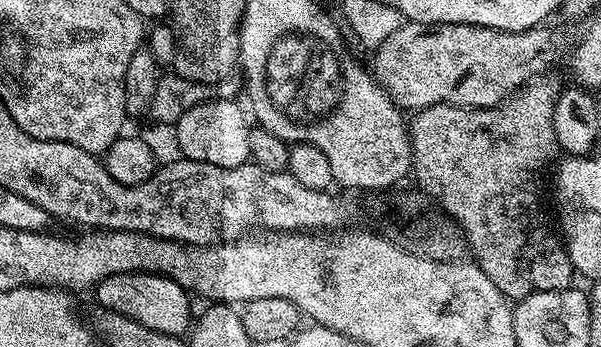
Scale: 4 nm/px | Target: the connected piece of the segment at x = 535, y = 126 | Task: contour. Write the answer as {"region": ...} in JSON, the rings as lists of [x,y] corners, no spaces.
{"region":[[[547,74],[536,76],[526,86],[519,88],[512,96],[502,100],[500,104],[494,104],[492,108],[458,108],[452,104],[434,104],[428,108],[418,109],[412,115],[415,117],[410,117],[409,120],[413,180],[415,176],[416,182],[423,187],[422,195],[424,197],[434,201],[446,215],[455,221],[455,225],[459,228],[466,247],[468,244],[471,247],[472,254],[475,255],[472,256],[474,263],[479,265],[479,268],[485,274],[485,278],[489,278],[489,282],[493,282],[493,286],[497,286],[497,290],[502,296],[506,296],[508,301],[511,302],[521,301],[534,292],[548,292],[549,290],[570,288],[574,281],[571,279],[576,279],[577,276],[575,267],[571,264],[571,259],[562,239],[557,235],[553,224],[553,229],[551,229],[551,224],[547,221],[546,214],[543,213],[543,200],[539,197],[539,175],[546,170],[547,163],[549,163],[549,168],[552,161],[556,159],[555,152],[557,153],[555,135],[553,134],[553,106],[559,97],[561,84],[558,84],[555,80],[550,80],[551,78]]]}

